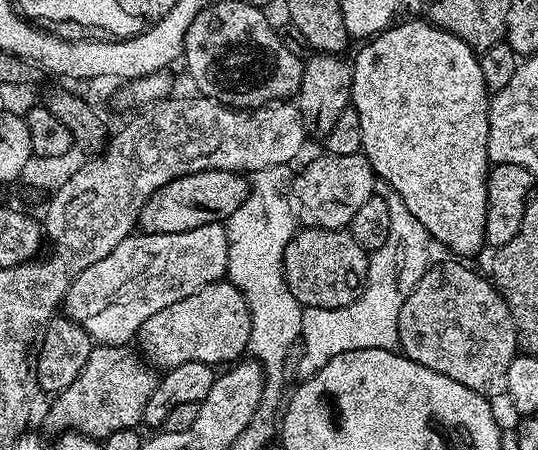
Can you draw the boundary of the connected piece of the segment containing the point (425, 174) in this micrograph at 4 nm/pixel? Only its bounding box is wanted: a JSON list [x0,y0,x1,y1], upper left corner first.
[350,16,490,256]

